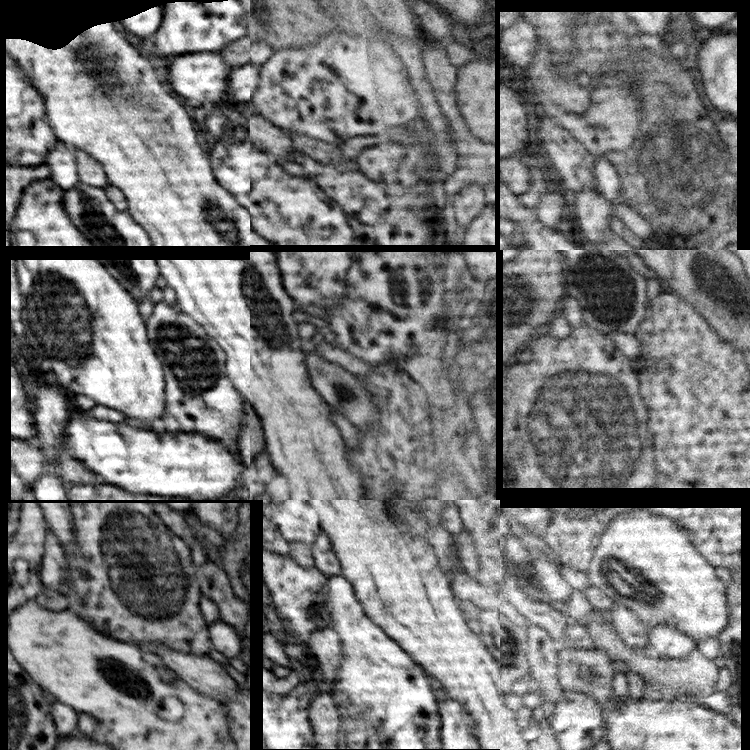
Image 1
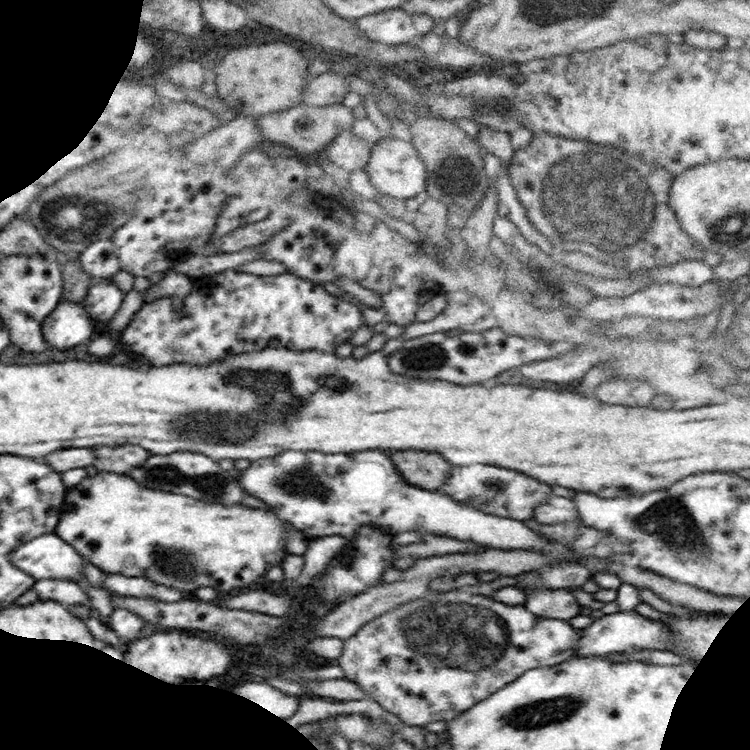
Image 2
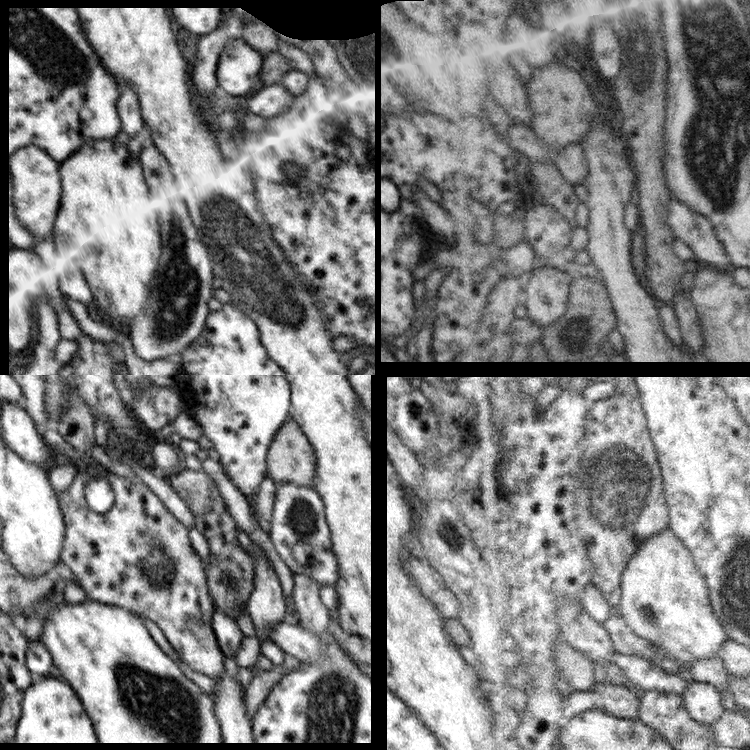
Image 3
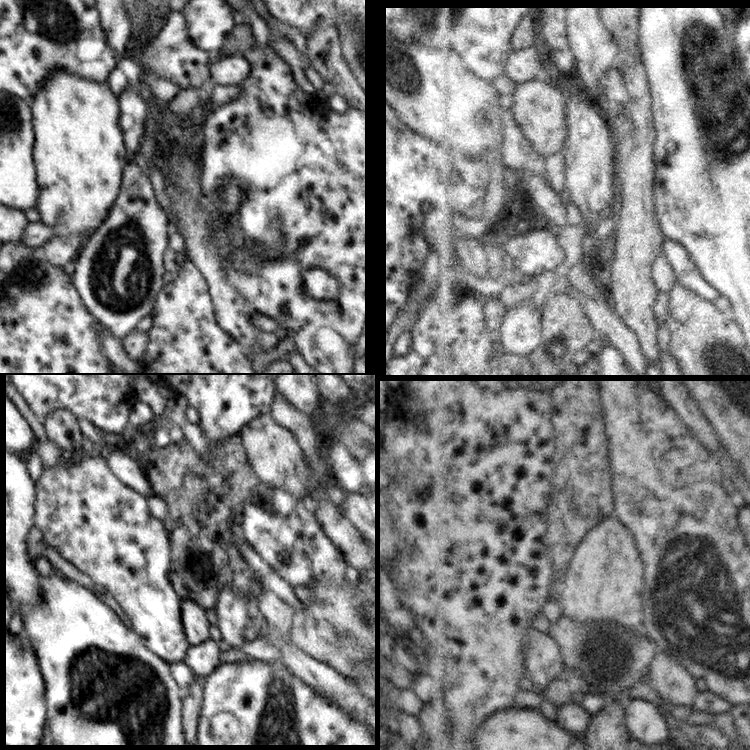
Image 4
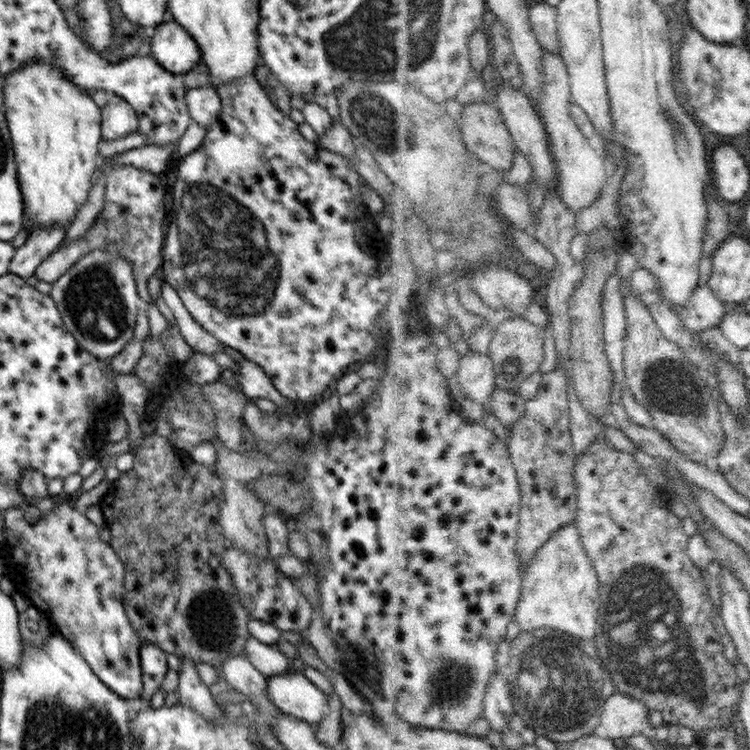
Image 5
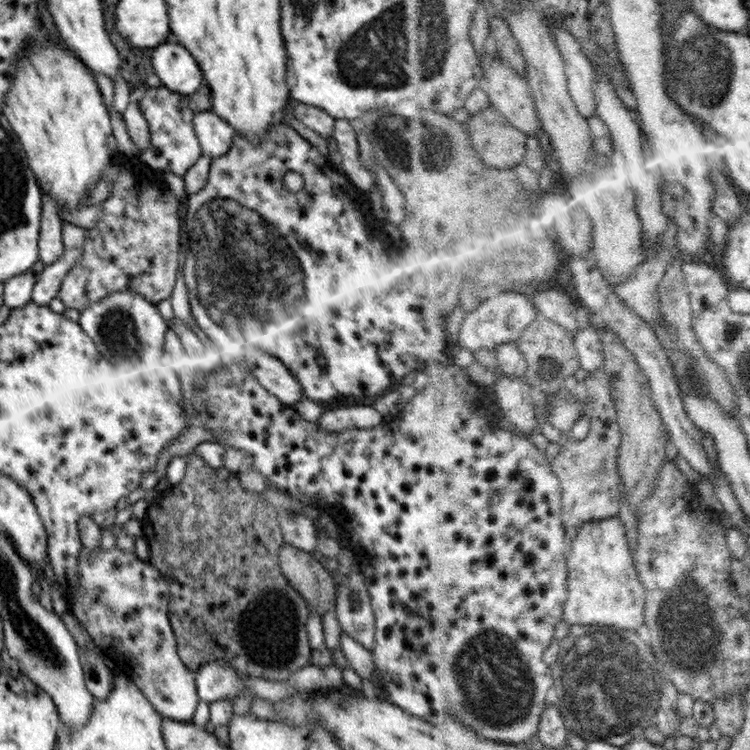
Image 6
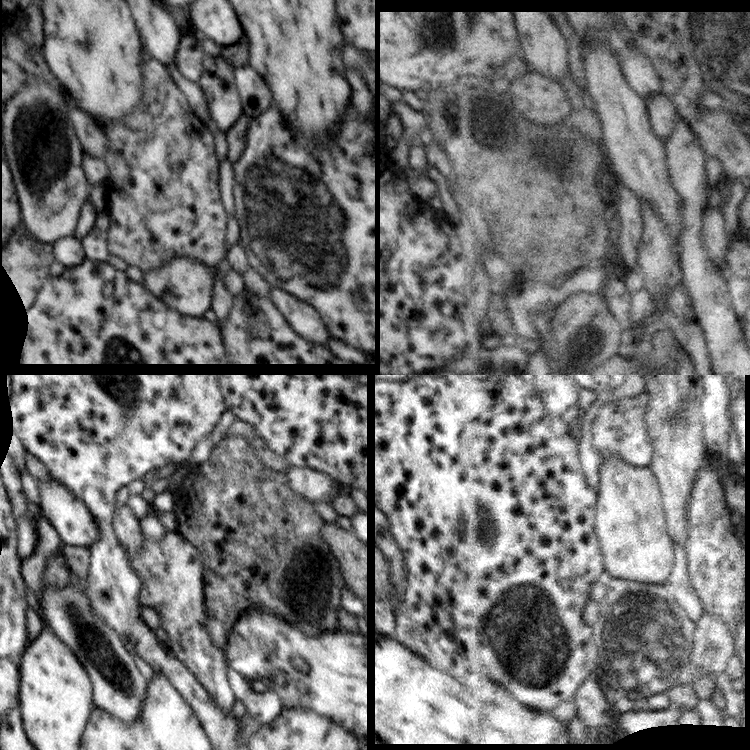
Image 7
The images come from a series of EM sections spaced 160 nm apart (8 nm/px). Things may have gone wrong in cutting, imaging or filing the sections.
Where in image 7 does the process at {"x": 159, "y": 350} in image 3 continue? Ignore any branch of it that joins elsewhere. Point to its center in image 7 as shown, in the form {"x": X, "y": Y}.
{"x": 188, "y": 287}

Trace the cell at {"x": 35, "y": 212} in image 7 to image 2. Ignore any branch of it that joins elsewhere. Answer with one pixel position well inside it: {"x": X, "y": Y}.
{"x": 47, "y": 556}

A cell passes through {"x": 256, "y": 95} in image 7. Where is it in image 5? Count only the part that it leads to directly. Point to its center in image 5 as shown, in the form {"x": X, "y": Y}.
{"x": 205, "y": 106}

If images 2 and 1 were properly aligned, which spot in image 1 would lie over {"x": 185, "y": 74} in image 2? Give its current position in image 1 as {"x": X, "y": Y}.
{"x": 447, "y": 26}

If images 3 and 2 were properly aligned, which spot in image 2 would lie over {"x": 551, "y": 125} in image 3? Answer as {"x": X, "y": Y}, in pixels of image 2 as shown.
{"x": 262, "y": 97}

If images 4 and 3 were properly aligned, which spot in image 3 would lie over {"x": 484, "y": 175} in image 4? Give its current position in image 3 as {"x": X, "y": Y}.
{"x": 500, "y": 161}

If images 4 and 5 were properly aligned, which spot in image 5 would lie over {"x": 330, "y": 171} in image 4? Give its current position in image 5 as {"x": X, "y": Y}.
{"x": 307, "y": 201}

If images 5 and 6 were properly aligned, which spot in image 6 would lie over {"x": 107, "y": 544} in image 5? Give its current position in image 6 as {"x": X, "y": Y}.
{"x": 150, "y": 562}

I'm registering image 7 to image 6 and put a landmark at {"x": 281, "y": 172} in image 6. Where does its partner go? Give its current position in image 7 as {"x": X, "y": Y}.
{"x": 326, "y": 121}

